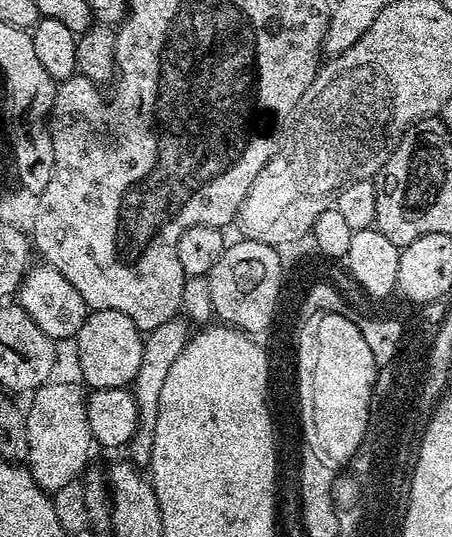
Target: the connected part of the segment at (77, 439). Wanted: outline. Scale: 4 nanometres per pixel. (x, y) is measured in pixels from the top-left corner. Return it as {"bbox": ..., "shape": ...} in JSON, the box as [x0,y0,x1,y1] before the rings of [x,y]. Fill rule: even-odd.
{"bbox":[24,380,94,494],"shape":[[[50,380],[33,391],[31,402],[24,412],[26,435],[30,450],[26,467],[38,486],[49,494],[61,490],[67,483],[79,481],[80,471],[88,464],[94,444],[88,424],[85,389],[72,382]]]}

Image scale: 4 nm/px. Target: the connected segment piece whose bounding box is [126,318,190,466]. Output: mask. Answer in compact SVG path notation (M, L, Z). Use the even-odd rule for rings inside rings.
M177 318L158 326L144 336L142 364L138 366L138 374L130 385L131 394L136 399L138 422L136 423L136 433L133 434L132 440L126 446L127 459L137 466L147 465L152 459L152 431L154 430L154 422L158 418L158 398L162 395L166 374L170 374L170 366L174 364L178 354L187 346L189 335L189 321Z

